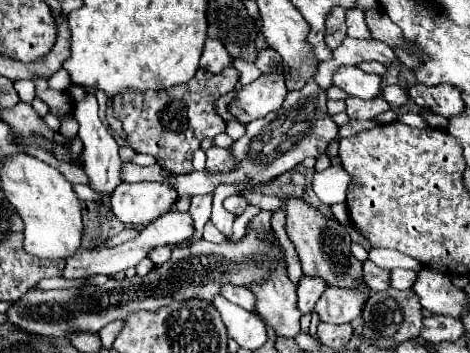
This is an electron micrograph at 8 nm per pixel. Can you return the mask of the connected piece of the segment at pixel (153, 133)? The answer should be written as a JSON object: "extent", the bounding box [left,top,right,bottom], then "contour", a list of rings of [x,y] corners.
{"extent":[113,67,239,173],"contour":[[[227,67],[219,75],[197,69],[197,75],[183,85],[175,85],[169,91],[145,91],[143,93],[125,93],[113,97],[113,115],[121,121],[125,141],[137,153],[145,153],[157,159],[161,167],[167,167],[173,173],[191,173],[193,153],[199,149],[205,137],[215,137],[225,131],[225,121],[215,113],[215,101],[233,91],[239,79],[237,69]]]}

